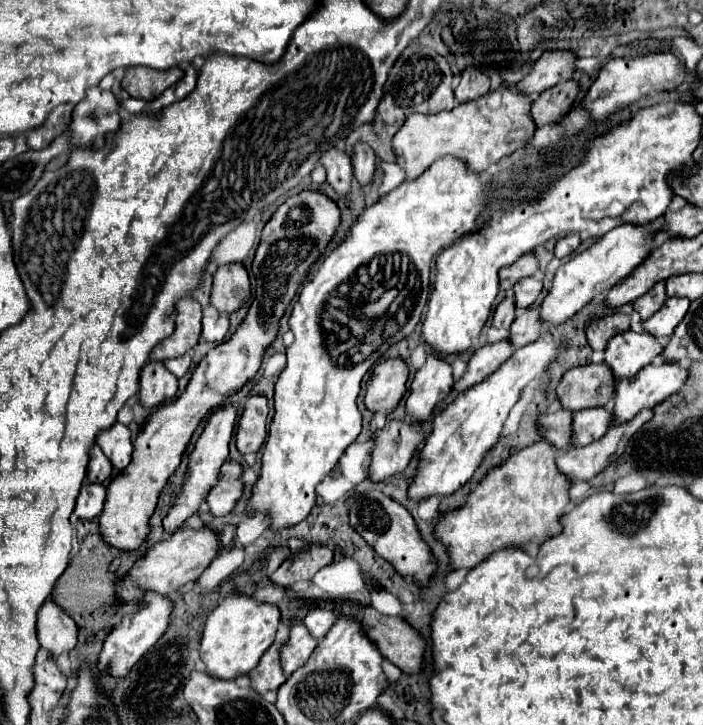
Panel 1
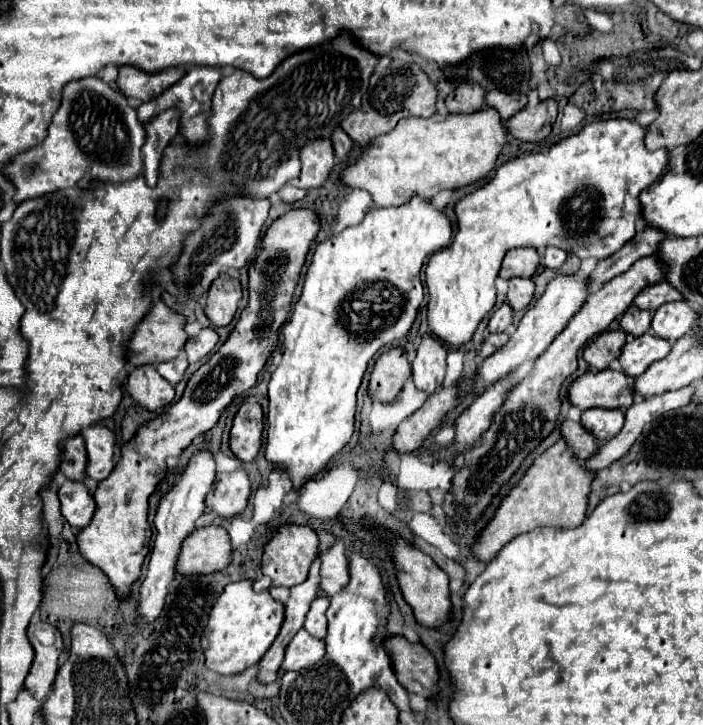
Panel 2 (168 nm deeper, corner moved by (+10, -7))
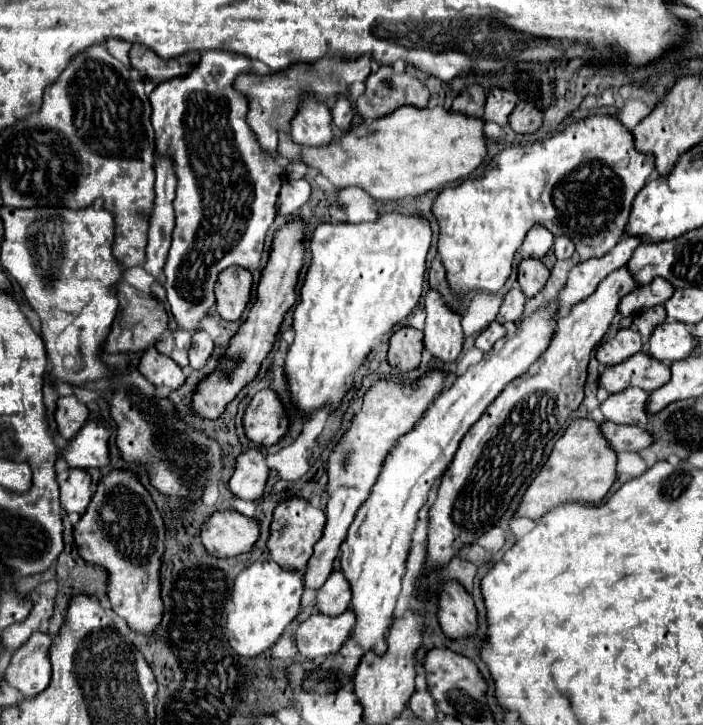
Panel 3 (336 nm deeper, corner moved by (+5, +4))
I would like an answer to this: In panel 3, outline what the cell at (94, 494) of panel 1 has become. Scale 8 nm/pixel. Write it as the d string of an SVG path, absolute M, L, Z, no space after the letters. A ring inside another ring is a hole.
M66 469L58 473L60 485L60 503L66 513L82 515L92 497L92 483L90 475L84 469Z

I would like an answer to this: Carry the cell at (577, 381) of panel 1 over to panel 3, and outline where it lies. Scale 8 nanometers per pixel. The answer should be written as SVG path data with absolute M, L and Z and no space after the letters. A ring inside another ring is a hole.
M638 353L620 365L606 367L598 379L600 387L610 393L624 391L628 387L640 387L648 393L660 389L670 381L670 367L656 361L648 353Z

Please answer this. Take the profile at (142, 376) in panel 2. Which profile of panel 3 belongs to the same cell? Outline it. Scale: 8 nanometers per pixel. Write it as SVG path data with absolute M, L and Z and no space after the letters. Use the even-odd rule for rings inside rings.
M150 347L142 353L138 369L156 387L178 389L186 381L186 375L178 367L178 363L172 361L170 357L166 357L166 355L158 353L156 347Z

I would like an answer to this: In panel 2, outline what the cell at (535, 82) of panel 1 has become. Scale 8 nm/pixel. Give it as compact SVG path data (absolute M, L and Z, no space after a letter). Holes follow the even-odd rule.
M491 90L487 94L487 106L493 106L503 120L509 120L515 114L515 98L501 90Z

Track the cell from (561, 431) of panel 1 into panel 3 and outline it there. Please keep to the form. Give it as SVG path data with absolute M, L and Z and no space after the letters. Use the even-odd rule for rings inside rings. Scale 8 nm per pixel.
M602 421L602 433L616 453L640 451L652 445L652 435L636 425L618 425L612 421Z

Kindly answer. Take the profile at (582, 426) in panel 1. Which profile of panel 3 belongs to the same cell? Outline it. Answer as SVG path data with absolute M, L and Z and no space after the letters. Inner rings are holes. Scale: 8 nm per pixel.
M630 387L626 391L622 391L622 393L610 395L600 405L600 409L602 409L602 413L604 413L604 417L608 421L646 427L650 423L646 403L648 403L648 393L638 389L638 387Z

